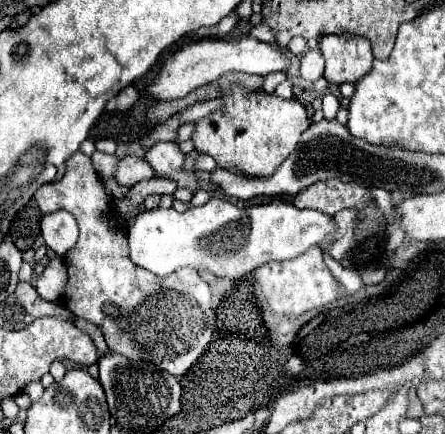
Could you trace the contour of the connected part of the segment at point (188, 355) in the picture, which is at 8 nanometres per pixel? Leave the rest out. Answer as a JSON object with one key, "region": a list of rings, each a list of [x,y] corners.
{"region":[[[77,151],[67,159],[67,173],[63,179],[55,183],[43,185],[43,189],[35,191],[35,201],[41,209],[41,213],[53,213],[59,209],[65,209],[75,215],[79,223],[79,239],[71,251],[67,251],[63,263],[67,267],[67,285],[63,303],[77,315],[83,317],[103,329],[105,341],[109,345],[109,351],[127,355],[129,359],[135,359],[135,347],[140,352],[139,359],[153,361],[155,365],[163,365],[165,371],[171,375],[185,375],[187,369],[195,363],[195,359],[201,355],[205,345],[195,345],[198,341],[211,341],[215,337],[215,307],[213,307],[213,291],[211,287],[201,279],[201,275],[195,269],[177,269],[169,277],[159,277],[139,265],[135,265],[129,259],[127,253],[127,235],[123,229],[113,227],[111,223],[111,199],[107,197],[103,183],[99,175],[95,173],[91,159]]]}

